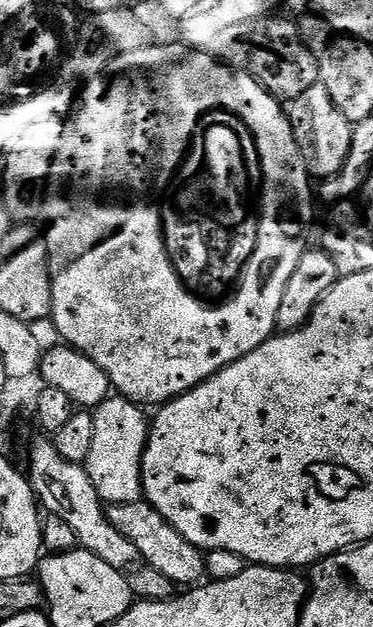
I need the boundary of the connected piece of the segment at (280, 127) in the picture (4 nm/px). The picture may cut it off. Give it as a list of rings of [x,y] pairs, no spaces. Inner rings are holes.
[[[189,47],[174,48],[142,48],[133,50],[121,58],[117,58],[113,65],[114,71],[119,71],[123,76],[111,76],[104,74],[96,76],[89,81],[78,101],[77,107],[70,113],[69,119],[64,123],[61,134],[61,146],[57,146],[57,158],[51,167],[51,179],[47,186],[45,197],[45,220],[48,220],[45,235],[47,238],[47,249],[49,250],[49,270],[51,271],[51,285],[53,286],[53,306],[51,307],[50,319],[55,320],[55,328],[64,345],[76,348],[81,354],[93,358],[101,370],[111,380],[112,389],[118,395],[138,406],[155,404],[162,406],[168,400],[175,400],[187,392],[192,392],[199,384],[204,384],[209,377],[215,376],[227,368],[233,362],[237,362],[240,356],[248,356],[259,345],[270,340],[276,331],[274,320],[274,308],[279,307],[281,298],[285,298],[285,286],[289,286],[289,278],[293,278],[293,270],[297,270],[297,262],[301,262],[304,252],[308,251],[309,243],[303,235],[315,216],[316,197],[313,195],[313,177],[308,172],[305,162],[301,158],[301,150],[297,146],[297,138],[293,134],[293,126],[287,117],[286,107],[276,100],[271,93],[265,91],[247,72],[241,72],[214,60],[210,52],[196,50]],[[211,104],[231,104],[231,108],[239,108],[247,120],[251,120],[251,128],[259,132],[259,148],[263,148],[263,160],[269,165],[268,196],[265,198],[265,228],[266,234],[261,238],[261,254],[259,262],[255,264],[254,270],[249,272],[249,282],[246,283],[245,291],[239,293],[239,301],[236,307],[220,310],[213,314],[205,314],[203,308],[193,306],[193,301],[185,299],[182,290],[177,290],[175,276],[169,275],[167,258],[161,254],[159,249],[159,220],[153,211],[153,202],[160,188],[167,184],[167,171],[175,168],[175,160],[183,154],[183,139],[191,136],[191,127],[195,125],[193,118],[203,112],[203,108],[211,108]]]

